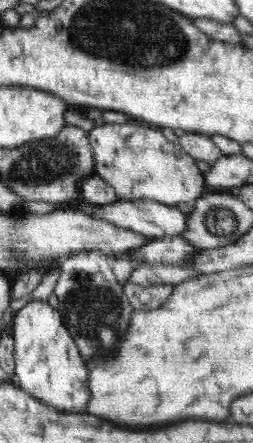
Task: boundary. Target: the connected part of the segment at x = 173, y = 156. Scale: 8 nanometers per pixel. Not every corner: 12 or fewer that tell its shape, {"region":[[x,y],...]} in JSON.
{"region":[[142,121],[87,132],[119,198],[175,206],[208,193],[179,143]]}

